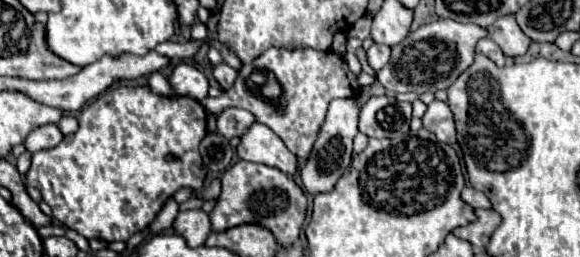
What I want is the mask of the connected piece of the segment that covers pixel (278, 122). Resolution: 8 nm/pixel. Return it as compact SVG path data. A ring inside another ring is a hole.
M268 49L256 57L250 65L244 65L238 73L238 79L232 89L224 91L220 97L206 97L202 107L206 113L222 113L228 107L240 107L250 111L258 123L270 127L284 145L298 157L306 159L314 145L320 125L324 123L326 109L332 99L356 99L358 97L358 77L350 71L346 61L332 51L314 51L314 49ZM268 75L274 75L280 95L270 97Z

